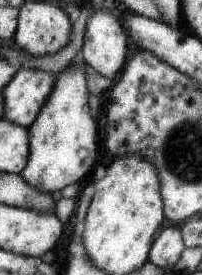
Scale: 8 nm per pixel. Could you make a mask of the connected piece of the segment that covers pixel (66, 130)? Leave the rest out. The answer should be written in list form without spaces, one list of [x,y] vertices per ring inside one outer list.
[[[84,64],[68,66],[58,74],[55,87],[44,102],[43,109],[39,111],[35,122],[27,128],[30,154],[27,166],[19,176],[27,186],[35,188],[36,191],[53,193],[71,183],[78,184],[78,180],[90,172],[90,166],[98,156],[96,124],[88,116],[88,94],[82,65]]]

